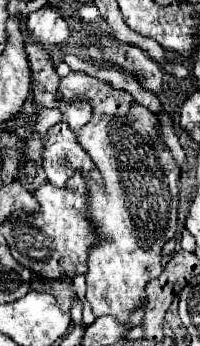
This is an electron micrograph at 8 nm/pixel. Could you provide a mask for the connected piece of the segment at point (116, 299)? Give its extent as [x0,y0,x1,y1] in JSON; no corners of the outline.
[57,71,179,323]

